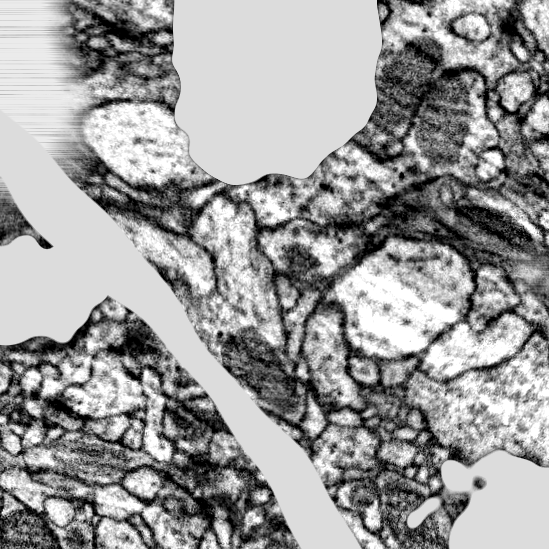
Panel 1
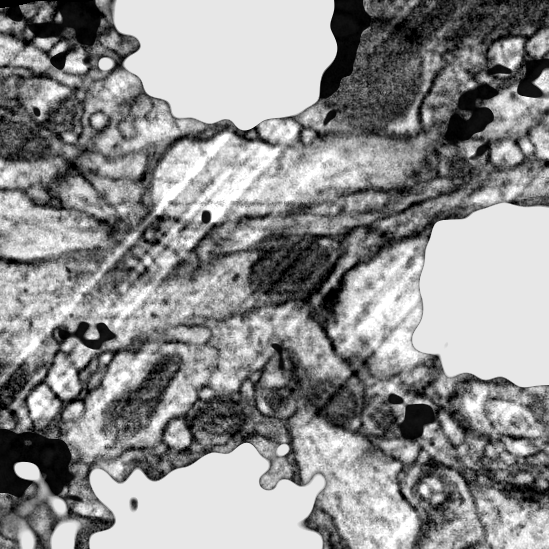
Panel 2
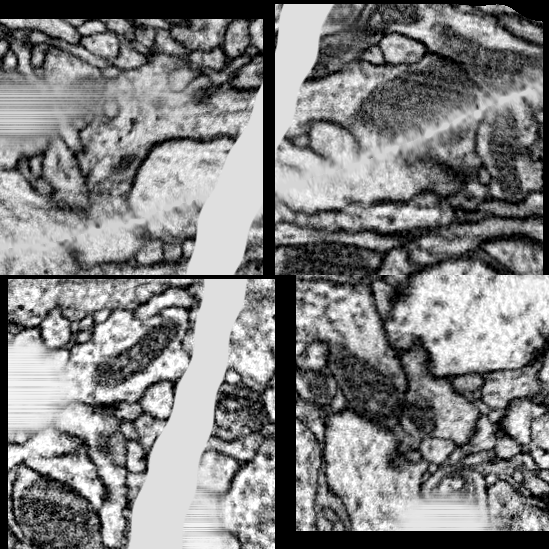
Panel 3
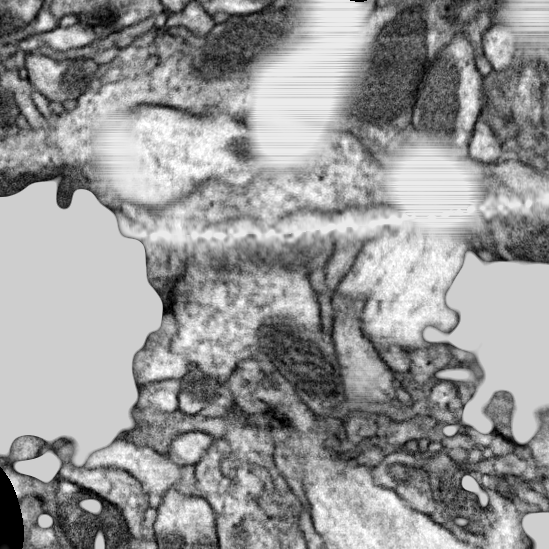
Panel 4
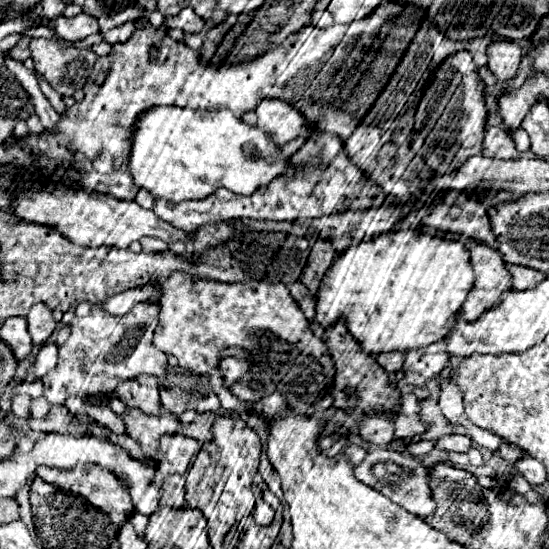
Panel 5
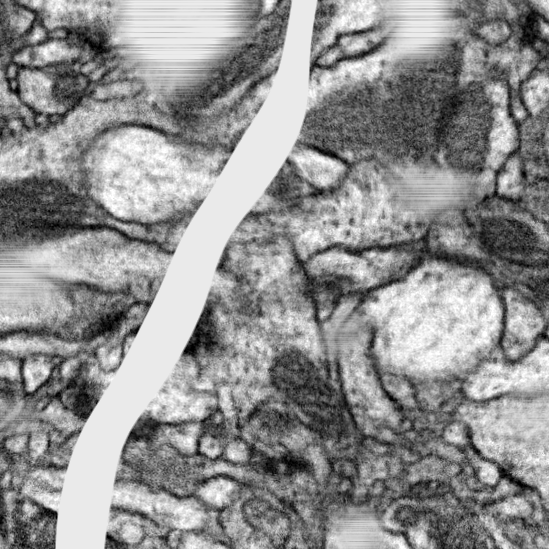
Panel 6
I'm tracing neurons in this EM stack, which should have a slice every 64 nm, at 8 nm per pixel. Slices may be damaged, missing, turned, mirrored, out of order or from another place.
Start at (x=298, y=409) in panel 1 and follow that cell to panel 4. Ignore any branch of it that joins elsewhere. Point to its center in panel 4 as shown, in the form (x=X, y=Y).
(x=222, y=318)

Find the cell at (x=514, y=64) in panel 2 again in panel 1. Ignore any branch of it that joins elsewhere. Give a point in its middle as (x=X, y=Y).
(x=515, y=89)

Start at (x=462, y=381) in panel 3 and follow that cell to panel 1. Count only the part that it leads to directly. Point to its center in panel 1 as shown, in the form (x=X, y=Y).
(x=364, y=372)

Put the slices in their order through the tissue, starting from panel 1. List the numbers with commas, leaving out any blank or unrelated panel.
1, 6, 4, 5, 3, 2

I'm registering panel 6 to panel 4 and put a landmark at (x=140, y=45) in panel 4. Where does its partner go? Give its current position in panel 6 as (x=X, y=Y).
(x=126, y=67)

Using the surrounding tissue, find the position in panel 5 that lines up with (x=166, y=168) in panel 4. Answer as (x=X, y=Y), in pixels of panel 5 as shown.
(x=182, y=166)

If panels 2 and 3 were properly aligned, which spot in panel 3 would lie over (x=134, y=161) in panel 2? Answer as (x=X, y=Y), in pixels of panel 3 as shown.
(x=131, y=157)

